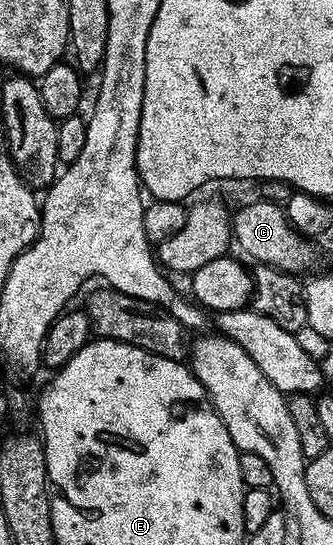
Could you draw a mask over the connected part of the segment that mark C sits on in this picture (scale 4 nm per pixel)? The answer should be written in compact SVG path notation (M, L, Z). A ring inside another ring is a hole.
M254 199L254 204L245 204L231 216L231 236L237 244L257 264L266 264L279 271L301 274L317 260L317 252L313 249L314 241L306 238L289 223L285 217L285 209L280 204L272 204L266 200Z

